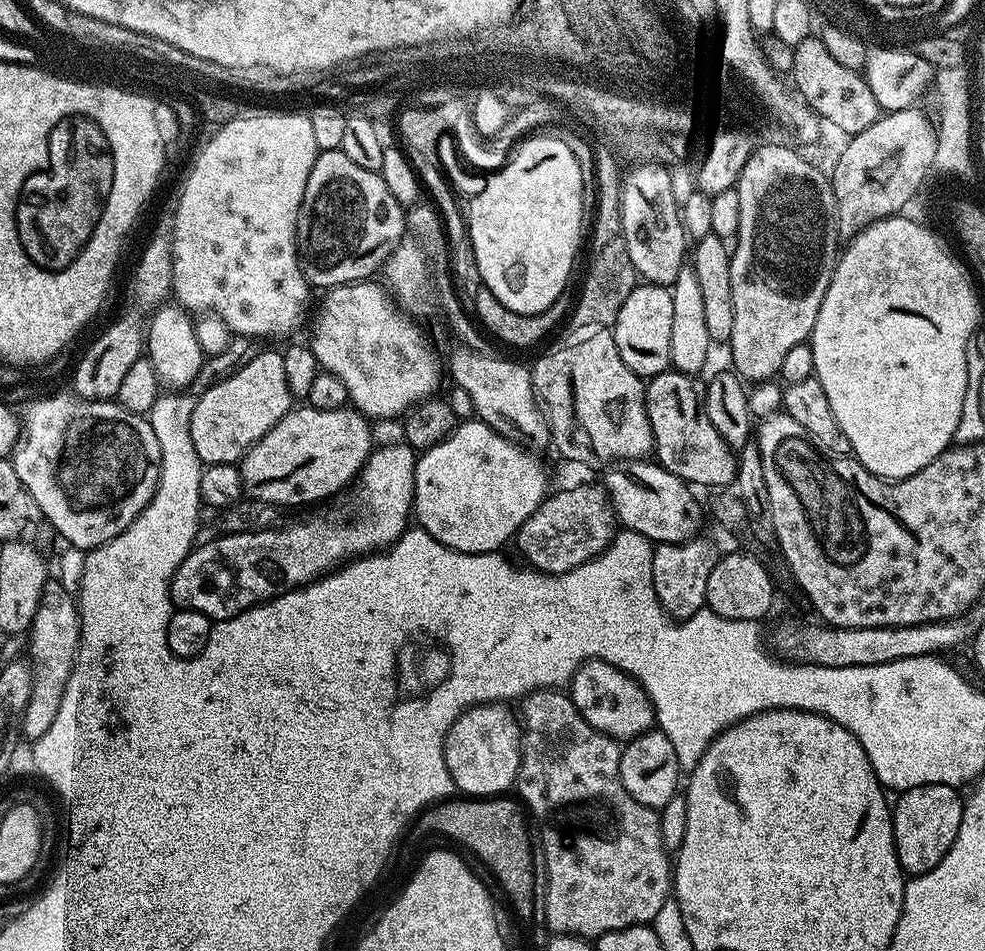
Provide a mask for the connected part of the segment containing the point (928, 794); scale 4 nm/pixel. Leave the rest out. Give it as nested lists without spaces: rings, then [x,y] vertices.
[[[927,784],[908,788],[895,797],[892,833],[901,872],[909,877],[921,876],[934,870],[934,866],[946,858],[946,850],[950,850],[954,838],[958,838],[958,826],[962,826],[964,800],[960,794],[945,784]]]

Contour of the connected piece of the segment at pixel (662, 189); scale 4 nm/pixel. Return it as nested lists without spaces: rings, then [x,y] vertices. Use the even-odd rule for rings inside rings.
[[[660,162],[642,163],[629,172],[632,173],[623,177],[620,186],[620,230],[626,250],[630,250],[630,262],[634,262],[637,277],[647,283],[672,286],[686,266],[684,223],[671,194],[672,172],[664,169]]]

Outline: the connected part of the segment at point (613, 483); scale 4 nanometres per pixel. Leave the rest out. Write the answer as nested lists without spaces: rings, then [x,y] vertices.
[[[632,462],[625,472],[612,472],[606,490],[616,509],[617,519],[627,531],[641,532],[656,544],[685,544],[701,535],[700,523],[704,516],[691,487],[673,472],[667,472],[659,463]]]

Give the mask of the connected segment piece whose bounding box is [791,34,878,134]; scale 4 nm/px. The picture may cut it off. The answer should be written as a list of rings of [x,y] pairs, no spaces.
[[[816,34],[808,36],[791,49],[792,72],[796,75],[795,91],[817,117],[830,119],[835,125],[842,126],[851,134],[864,131],[878,117],[874,94],[868,89],[868,82],[863,75],[860,72],[851,72],[846,66],[842,66],[832,56],[831,47],[825,41],[823,44],[818,36]]]

